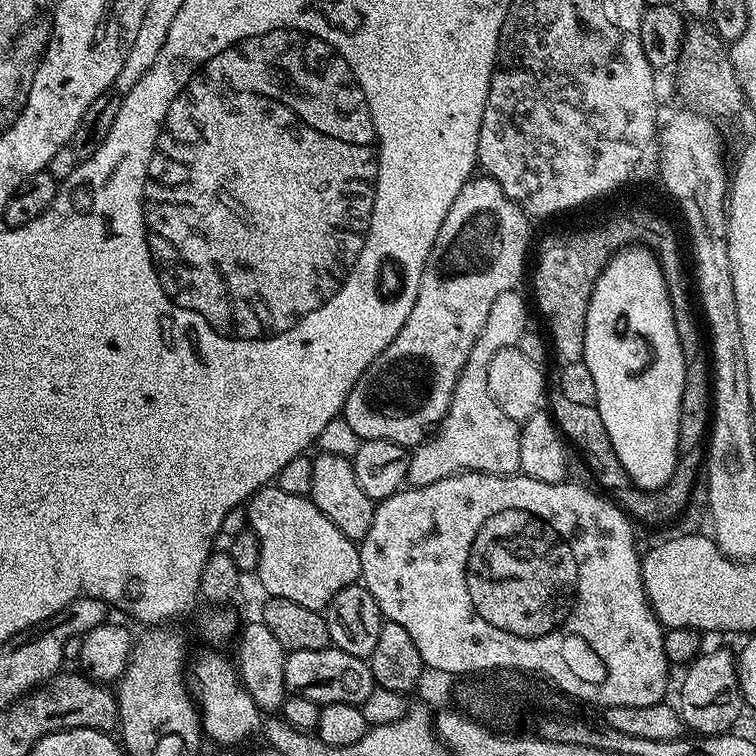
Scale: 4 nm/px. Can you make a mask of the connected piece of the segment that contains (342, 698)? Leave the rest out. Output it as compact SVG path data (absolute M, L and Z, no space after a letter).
M335 646L287 653L286 686L291 695L310 698L310 702L321 706L334 702L363 705L378 688L372 676L372 665L365 657L346 654Z

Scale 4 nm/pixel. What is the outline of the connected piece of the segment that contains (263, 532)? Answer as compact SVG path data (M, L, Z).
M275 486L259 488L252 499L247 501L248 528L255 532L260 540L260 566L258 577L268 596L290 598L298 606L306 606L315 612L327 609L334 594L346 586L360 580L360 549L357 541L346 538L322 510L308 496L286 494L286 490Z

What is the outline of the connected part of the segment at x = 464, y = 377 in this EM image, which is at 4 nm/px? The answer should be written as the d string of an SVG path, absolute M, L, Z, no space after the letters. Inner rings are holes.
M520 290L503 292L494 298L494 306L490 306L490 318L486 318L486 326L482 326L482 334L478 334L456 383L456 390L452 393L448 415L434 434L429 435L423 444L411 449L407 479L411 487L430 486L465 469L469 472L488 472L492 476L510 476L520 472L520 424L506 418L498 402L494 402L488 375L492 355L503 348L519 345L522 334L529 328L528 304Z

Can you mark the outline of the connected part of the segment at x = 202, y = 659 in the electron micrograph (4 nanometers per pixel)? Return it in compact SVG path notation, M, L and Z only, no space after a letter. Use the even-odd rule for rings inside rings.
M202 652L196 661L190 664L190 691L196 701L196 706L200 710L200 726L205 737L208 736L216 744L240 744L247 736L252 736L261 731L262 709L256 705L254 698L245 690L243 682L240 680L240 673L233 661L228 660L220 652Z

